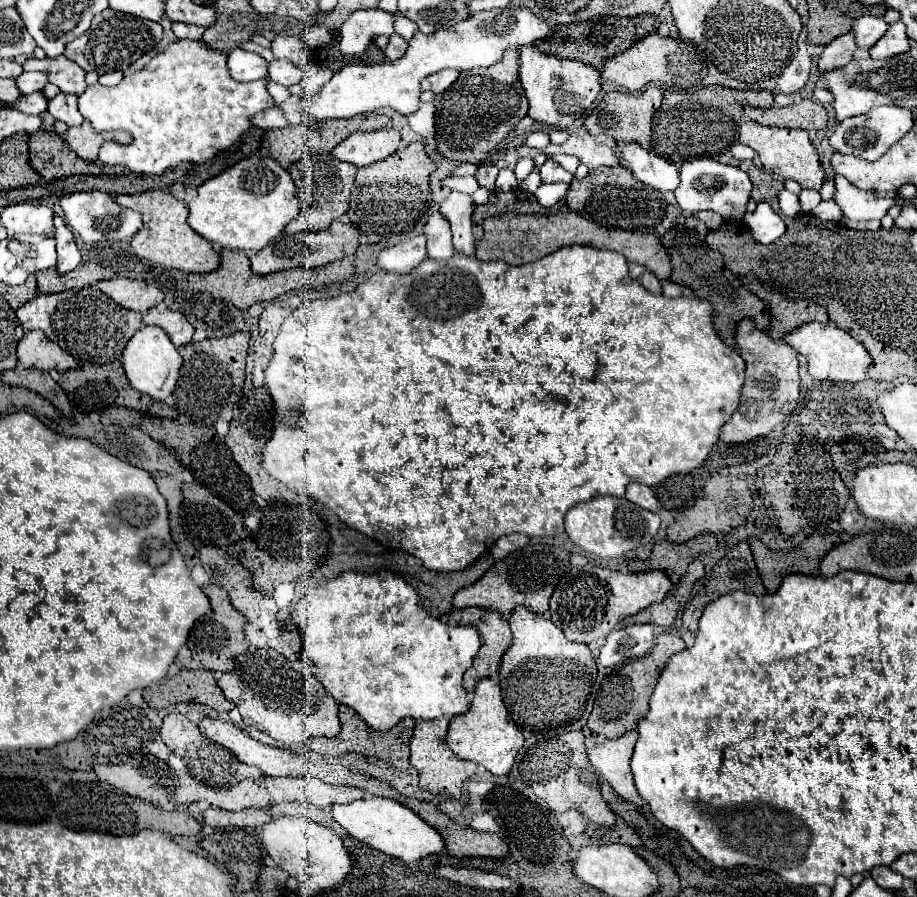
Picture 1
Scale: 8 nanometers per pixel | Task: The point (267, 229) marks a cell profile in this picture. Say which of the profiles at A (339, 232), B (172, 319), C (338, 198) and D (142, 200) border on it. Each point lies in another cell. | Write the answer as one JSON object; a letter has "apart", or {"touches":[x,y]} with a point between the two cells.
{"A":{"touches":[267,243]},"B":"apart","C":{"touches":[297,196]},"D":{"touches":[197,232]}}

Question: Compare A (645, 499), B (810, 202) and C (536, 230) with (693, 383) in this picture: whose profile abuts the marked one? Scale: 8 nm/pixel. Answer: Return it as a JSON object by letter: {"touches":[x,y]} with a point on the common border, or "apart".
{"A":{"touches":[637,482]},"B":"apart","C":{"touches":[597,248]}}

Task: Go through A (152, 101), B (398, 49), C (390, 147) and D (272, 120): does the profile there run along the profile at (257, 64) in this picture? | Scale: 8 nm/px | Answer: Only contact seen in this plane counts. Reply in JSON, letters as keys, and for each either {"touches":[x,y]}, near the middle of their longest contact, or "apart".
{"A":{"touches":[238,80]},"B":"apart","C":"apart","D":"apart"}

